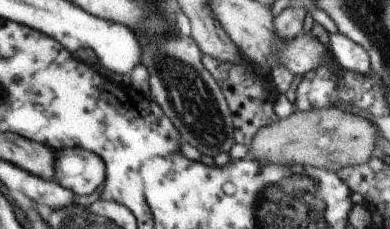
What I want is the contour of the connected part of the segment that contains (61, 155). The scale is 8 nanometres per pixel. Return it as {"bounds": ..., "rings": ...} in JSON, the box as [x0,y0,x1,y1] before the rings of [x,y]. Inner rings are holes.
{"bounds":[54,149,107,195],"rings":[[[86,149],[55,150],[54,181],[78,195],[90,195],[107,181],[107,164]]]}

